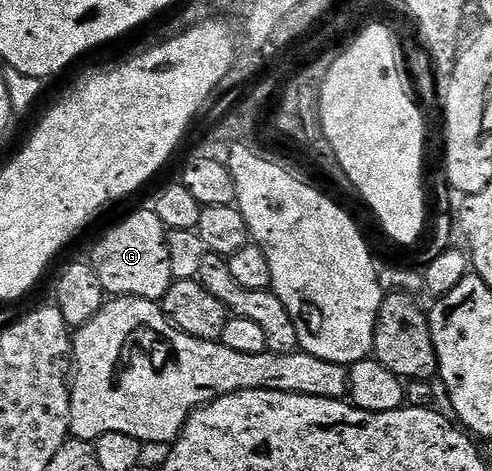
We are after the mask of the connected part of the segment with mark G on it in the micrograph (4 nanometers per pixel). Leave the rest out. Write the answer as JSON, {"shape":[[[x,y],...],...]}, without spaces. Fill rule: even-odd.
{"shape":[[[154,209],[139,210],[128,216],[124,222],[119,222],[95,246],[95,255],[89,258],[97,276],[101,276],[104,291],[111,296],[126,296],[129,298],[148,298],[150,302],[159,302],[169,292],[172,284],[171,253],[167,247],[169,231],[162,220],[155,215]]]}

